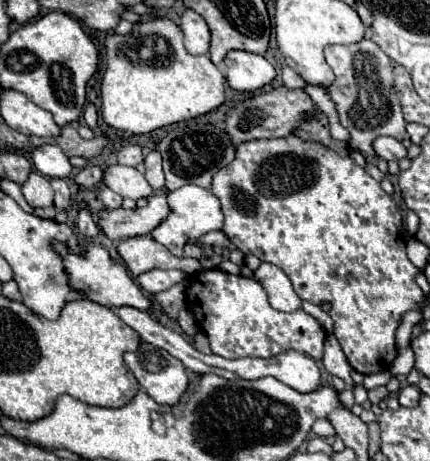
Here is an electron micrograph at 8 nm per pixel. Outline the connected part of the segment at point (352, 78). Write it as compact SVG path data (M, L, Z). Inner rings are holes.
M361 40L349 46L327 46L325 48L327 64L335 72L335 82L327 86L329 98L335 102L339 122L349 132L349 146L353 150L363 152L365 156L373 156L371 142L377 136L393 136L403 142L407 138L405 120L401 114L401 104L397 98L397 90L393 84L393 66L391 58L373 42Z

